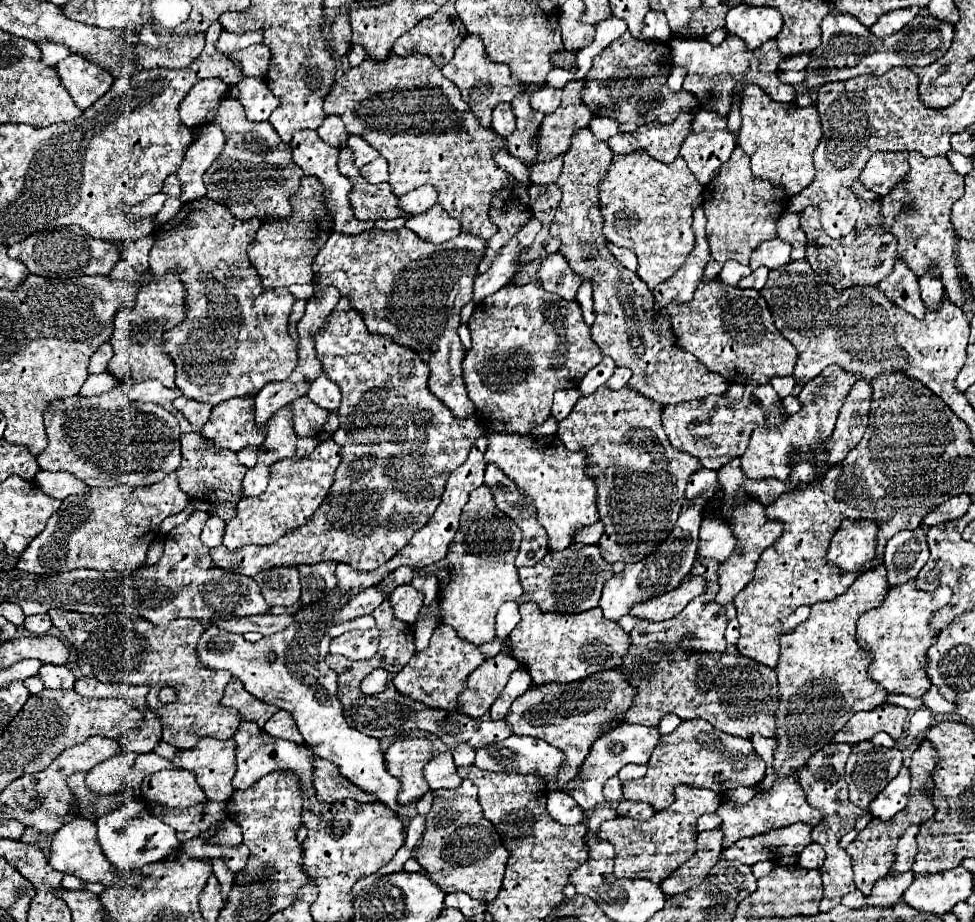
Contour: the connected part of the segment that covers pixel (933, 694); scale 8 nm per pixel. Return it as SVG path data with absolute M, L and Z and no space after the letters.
M930 687L930 691L922 699L924 699L924 705L930 711L934 711L936 715L944 715L944 713L954 713L956 711L956 705L950 703L950 701L946 701L944 697L940 697L940 693L938 693L936 687Z

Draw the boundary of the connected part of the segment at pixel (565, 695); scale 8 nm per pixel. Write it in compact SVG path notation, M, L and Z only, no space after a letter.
M602 671L586 677L584 681L574 681L566 685L534 685L512 703L504 721L510 725L514 735L530 735L536 739L544 739L546 743L562 749L566 755L568 769L560 773L560 781L566 783L568 779L576 777L576 771L588 755L592 743L624 721L626 711L634 705L636 693L638 691L628 683L626 675L620 671Z

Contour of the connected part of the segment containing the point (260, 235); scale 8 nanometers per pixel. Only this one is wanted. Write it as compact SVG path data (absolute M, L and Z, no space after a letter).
M302 177L302 185L296 191L296 195L290 199L292 201L292 217L286 223L286 219L268 219L264 225L258 229L254 241L248 245L248 257L254 269L258 271L260 283L264 289L274 289L274 287L290 287L294 283L312 283L314 273L312 273L312 261L320 249L320 245L326 243L328 233L332 233L332 219L324 207L322 201L322 187L316 177Z

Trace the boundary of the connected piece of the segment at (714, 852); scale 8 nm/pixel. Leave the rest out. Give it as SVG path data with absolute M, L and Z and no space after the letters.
M712 829L712 831L698 833L696 847L698 847L696 853L682 867L678 867L670 877L666 877L660 883L660 889L664 891L664 895L672 897L676 893L690 891L702 883L702 879L710 873L714 863L720 859L722 831Z

